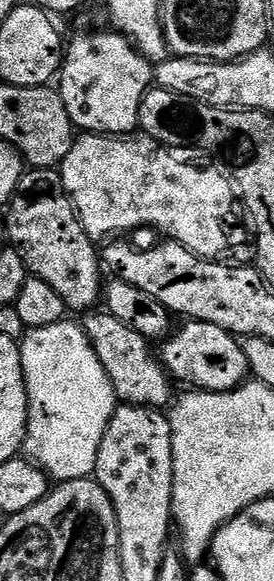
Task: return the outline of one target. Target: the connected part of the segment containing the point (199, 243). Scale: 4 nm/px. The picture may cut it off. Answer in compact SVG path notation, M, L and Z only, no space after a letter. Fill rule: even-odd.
M81 135L59 165L68 196L89 236L112 238L134 228L155 228L169 232L175 243L205 260L242 255L244 247L249 247L250 232L236 217L238 192L233 181L212 168L195 168L179 160L158 140L132 139L136 138Z

